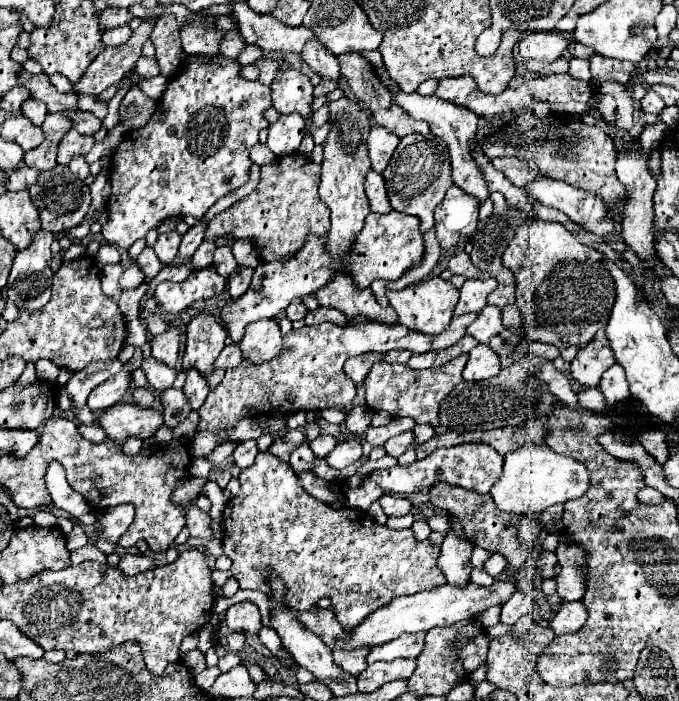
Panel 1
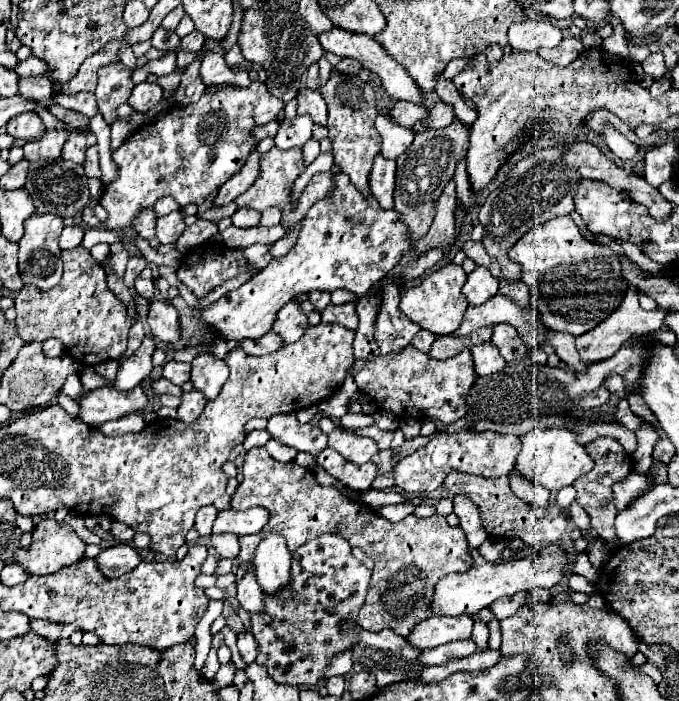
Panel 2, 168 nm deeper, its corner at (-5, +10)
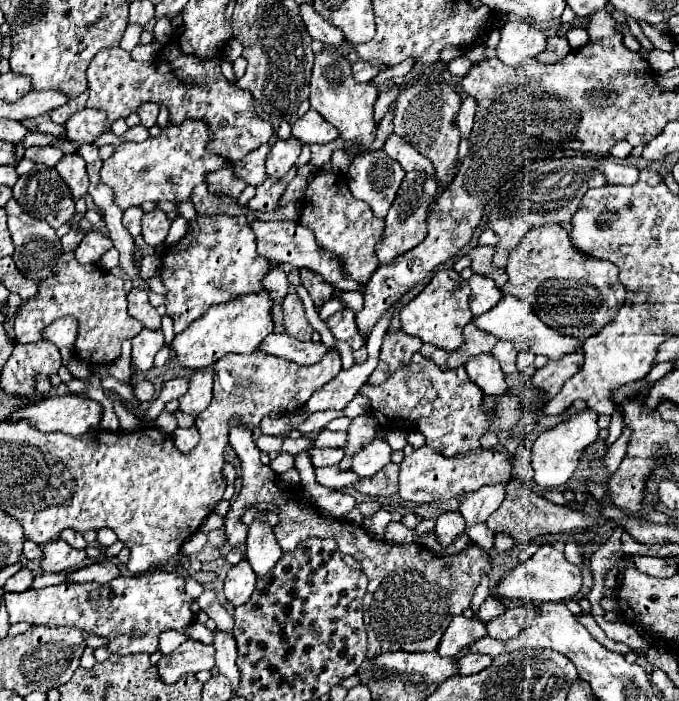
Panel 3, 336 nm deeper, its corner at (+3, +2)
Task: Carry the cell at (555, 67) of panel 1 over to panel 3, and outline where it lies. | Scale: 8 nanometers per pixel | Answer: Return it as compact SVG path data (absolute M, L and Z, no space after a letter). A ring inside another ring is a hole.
M552 36L548 38L548 46L546 50L536 58L538 62L560 62L570 50L570 44L566 40L566 36Z

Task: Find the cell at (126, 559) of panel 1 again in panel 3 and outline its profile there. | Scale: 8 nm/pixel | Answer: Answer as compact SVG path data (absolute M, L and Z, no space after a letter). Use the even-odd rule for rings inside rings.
M104 560L104 562L96 562L96 564L90 564L90 566L84 566L76 572L72 572L70 580L68 582L98 582L98 584L106 584L114 578L120 576L120 568L110 562L110 560Z

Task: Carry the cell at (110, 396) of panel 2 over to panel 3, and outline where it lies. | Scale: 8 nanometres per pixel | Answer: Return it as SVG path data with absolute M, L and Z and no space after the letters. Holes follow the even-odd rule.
M64 394L44 398L38 404L30 404L14 412L12 418L28 418L42 432L64 432L70 436L82 436L88 430L98 428L102 418L102 404L90 402L84 396Z

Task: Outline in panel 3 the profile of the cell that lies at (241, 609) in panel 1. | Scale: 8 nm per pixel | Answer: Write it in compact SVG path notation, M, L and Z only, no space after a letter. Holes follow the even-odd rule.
M242 560L236 566L232 566L228 572L224 580L224 596L234 606L242 606L244 602L248 602L254 590L254 584L256 584L256 574L252 574L252 568L248 566L248 562Z

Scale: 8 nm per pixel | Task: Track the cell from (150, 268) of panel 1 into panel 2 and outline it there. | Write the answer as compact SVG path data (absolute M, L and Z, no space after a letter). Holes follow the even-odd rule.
M140 210L140 214L136 216L136 222L132 222L132 228L144 240L152 240L156 236L156 214L154 214L154 210Z

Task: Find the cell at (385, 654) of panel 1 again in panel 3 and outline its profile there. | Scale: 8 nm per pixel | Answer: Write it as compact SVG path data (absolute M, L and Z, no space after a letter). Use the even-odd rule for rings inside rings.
M462 614L454 616L438 642L436 652L440 656L454 656L464 646L472 644L482 636L486 636L486 624L482 624L478 618L470 620L470 618L464 618Z

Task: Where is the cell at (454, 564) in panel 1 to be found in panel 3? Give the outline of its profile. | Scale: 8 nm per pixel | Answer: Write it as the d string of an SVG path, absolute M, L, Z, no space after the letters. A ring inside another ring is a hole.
M504 484L484 486L480 490L464 494L458 512L462 514L466 526L472 526L478 522L486 522L486 518L500 506L502 500L504 500Z

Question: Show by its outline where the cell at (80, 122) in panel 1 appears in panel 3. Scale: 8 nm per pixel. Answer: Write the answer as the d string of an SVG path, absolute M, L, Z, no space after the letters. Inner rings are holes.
M48 114L40 116L40 118L32 118L32 120L24 120L22 122L28 130L34 130L34 132L42 132L42 134L50 134L50 136L60 136L64 132L64 126L56 124L50 120Z

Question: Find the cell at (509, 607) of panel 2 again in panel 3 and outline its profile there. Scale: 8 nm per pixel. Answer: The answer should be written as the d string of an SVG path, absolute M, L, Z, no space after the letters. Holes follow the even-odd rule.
M486 598L486 600L484 600L484 604L480 606L478 618L480 618L484 624L488 624L490 620L494 620L494 618L502 616L504 612L506 612L506 606L504 606L498 598Z

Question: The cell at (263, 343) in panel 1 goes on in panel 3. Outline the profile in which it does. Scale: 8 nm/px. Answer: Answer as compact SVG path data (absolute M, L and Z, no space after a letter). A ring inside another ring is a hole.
M290 290L282 302L282 326L288 336L298 338L302 342L312 338L314 330L304 316L304 306L302 306L302 300L298 298L296 290Z

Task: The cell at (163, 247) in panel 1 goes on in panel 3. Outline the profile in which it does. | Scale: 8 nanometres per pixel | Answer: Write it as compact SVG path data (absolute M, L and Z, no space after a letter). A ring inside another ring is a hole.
M154 210L144 214L142 218L142 238L148 246L158 246L166 240L168 236L168 228L170 228L170 220L166 216L166 212L162 210Z

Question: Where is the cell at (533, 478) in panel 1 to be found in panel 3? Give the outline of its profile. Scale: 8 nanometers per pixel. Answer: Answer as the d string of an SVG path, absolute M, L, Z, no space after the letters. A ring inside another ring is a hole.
M586 410L538 436L538 440L532 444L532 468L534 468L534 480L542 490L556 490L572 478L582 450L588 448L596 438L596 428L594 428L596 418L598 418L596 414Z

